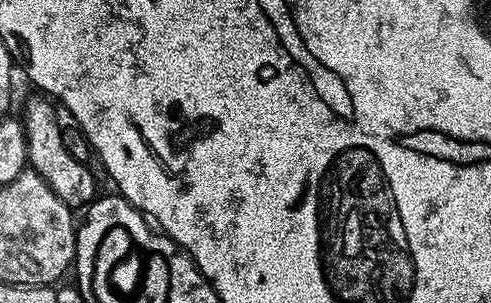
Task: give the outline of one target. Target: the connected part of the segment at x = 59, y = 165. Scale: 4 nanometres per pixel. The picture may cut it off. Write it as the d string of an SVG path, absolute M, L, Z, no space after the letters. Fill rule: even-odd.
M35 94L35 97L23 108L21 119L27 135L27 162L30 171L41 174L45 182L49 182L49 190L61 198L73 210L86 209L97 196L97 184L93 174L85 164L77 161L65 148L61 140L62 127L59 116L55 113L56 105L46 95Z

